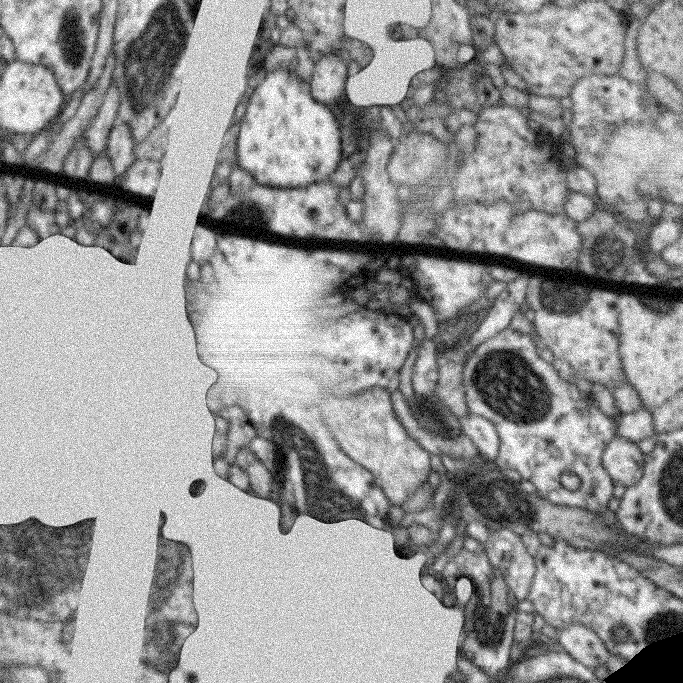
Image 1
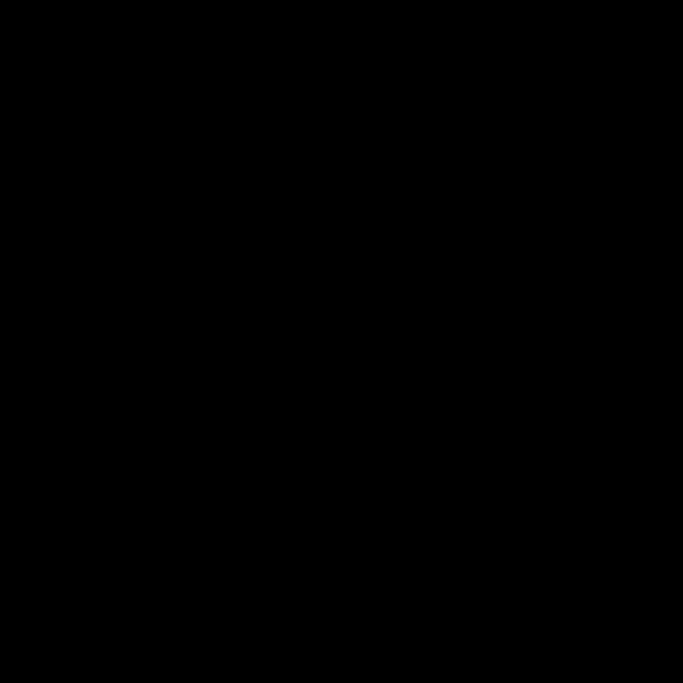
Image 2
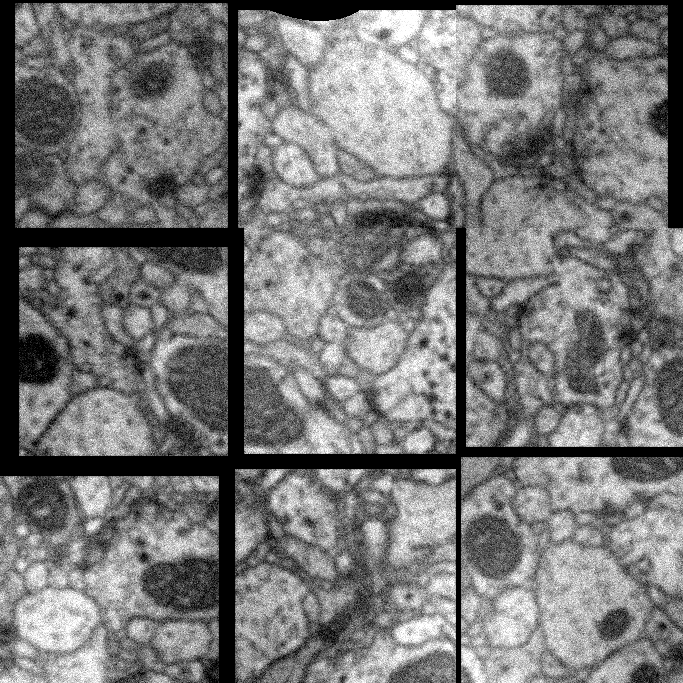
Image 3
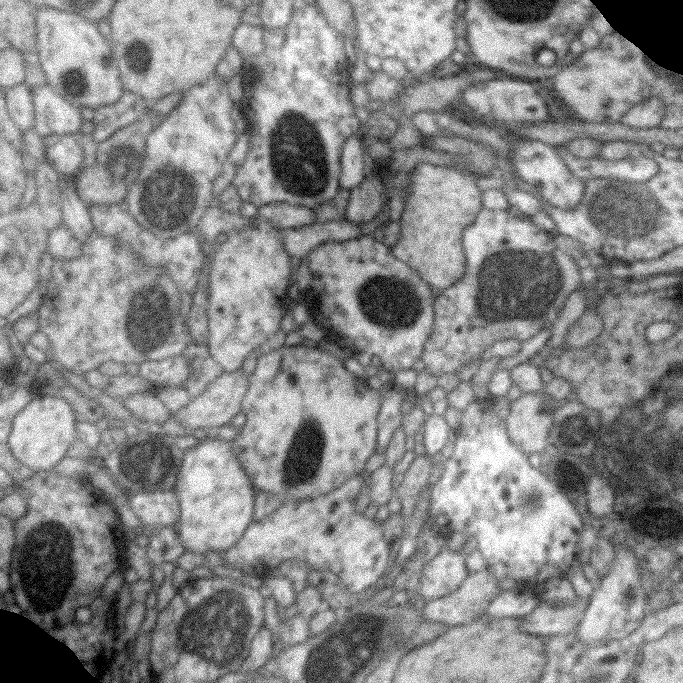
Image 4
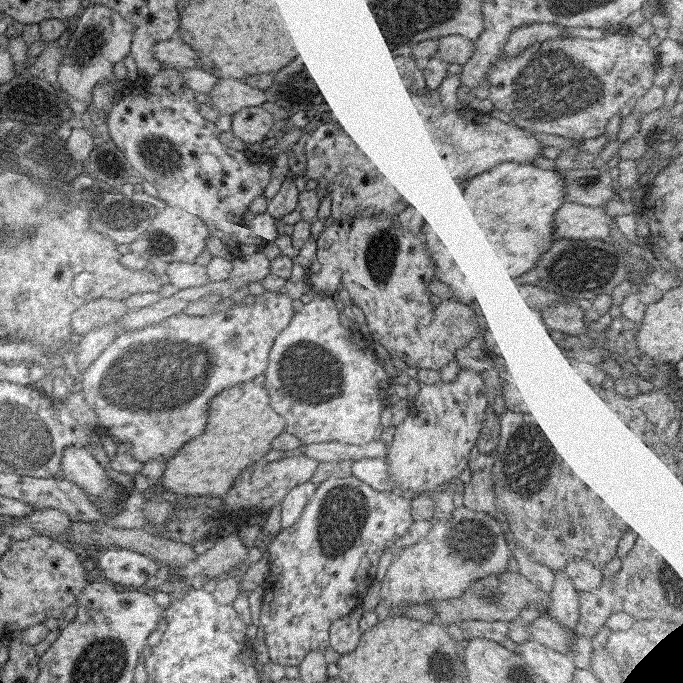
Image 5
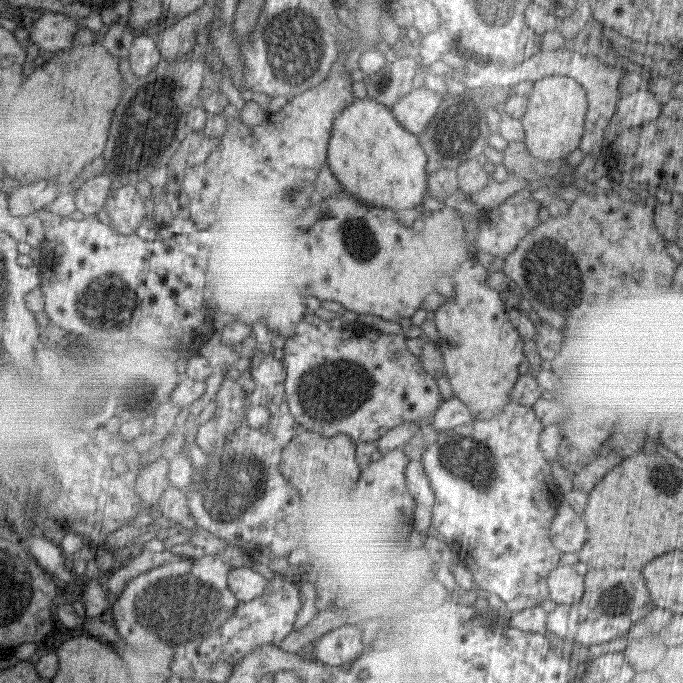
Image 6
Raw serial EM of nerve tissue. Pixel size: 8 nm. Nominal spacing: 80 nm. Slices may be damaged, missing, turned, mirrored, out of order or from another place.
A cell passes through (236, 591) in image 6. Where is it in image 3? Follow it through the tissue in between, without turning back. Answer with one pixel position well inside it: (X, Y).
(579, 436)

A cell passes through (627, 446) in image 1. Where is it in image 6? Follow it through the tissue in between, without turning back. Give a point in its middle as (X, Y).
(566, 586)

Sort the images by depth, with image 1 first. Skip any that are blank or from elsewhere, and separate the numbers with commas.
1, 3, 4, 5, 6

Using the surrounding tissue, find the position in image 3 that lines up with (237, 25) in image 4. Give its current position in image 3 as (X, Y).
(556, 539)

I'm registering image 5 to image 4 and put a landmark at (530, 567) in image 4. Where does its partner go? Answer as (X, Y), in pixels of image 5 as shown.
(168, 102)

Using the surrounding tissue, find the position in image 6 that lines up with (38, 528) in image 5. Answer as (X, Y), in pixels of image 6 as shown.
(253, 670)

